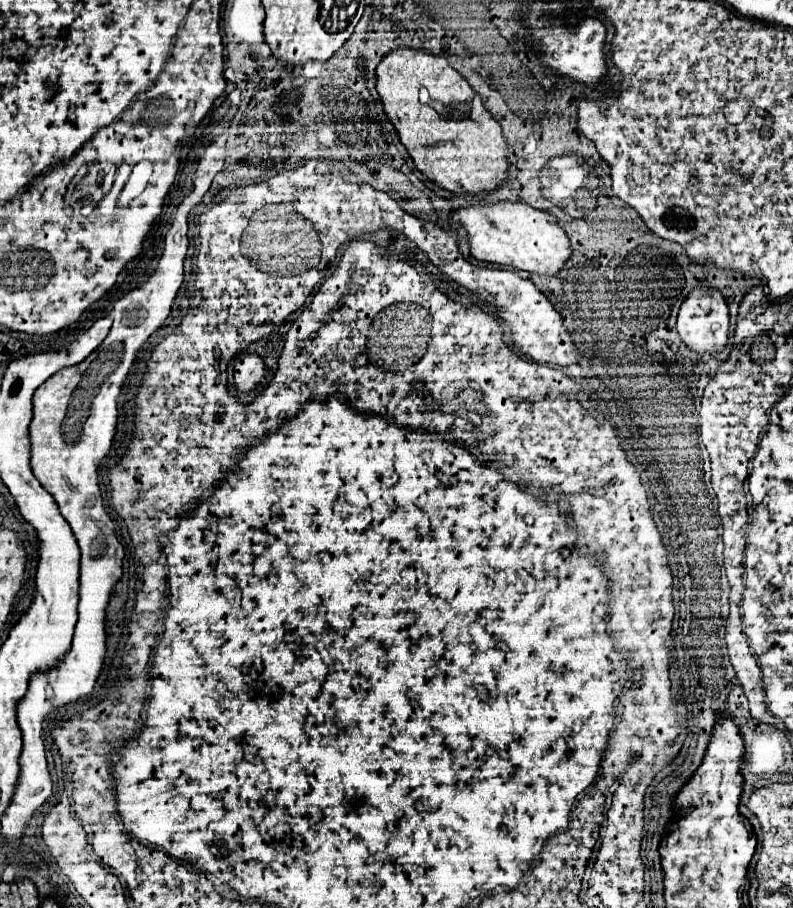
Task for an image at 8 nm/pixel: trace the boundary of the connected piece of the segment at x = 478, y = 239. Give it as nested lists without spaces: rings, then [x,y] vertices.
[[[502,200],[494,204],[474,204],[466,208],[456,208],[450,212],[450,222],[456,222],[466,230],[470,254],[482,262],[504,264],[516,270],[554,276],[572,254],[570,240],[566,232],[558,226],[556,218],[550,212],[528,206],[526,202]]]

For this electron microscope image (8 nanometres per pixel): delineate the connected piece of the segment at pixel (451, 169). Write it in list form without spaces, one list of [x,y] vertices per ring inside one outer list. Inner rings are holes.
[[[396,48],[382,56],[376,68],[376,92],[384,104],[388,120],[394,124],[402,144],[412,156],[416,168],[440,188],[454,194],[476,194],[494,190],[506,180],[506,142],[500,124],[484,108],[482,98],[472,90],[446,58],[428,54],[418,48]],[[424,86],[430,100],[444,106],[470,104],[470,114],[464,118],[444,118],[430,104],[418,100],[418,90]]]

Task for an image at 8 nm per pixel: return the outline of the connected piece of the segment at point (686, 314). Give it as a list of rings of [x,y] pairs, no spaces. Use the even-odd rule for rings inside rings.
[[[694,290],[688,300],[680,306],[678,314],[678,334],[682,342],[696,354],[720,354],[728,344],[728,306],[720,292]]]

